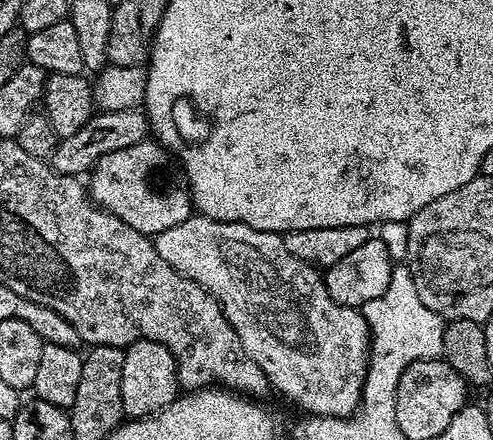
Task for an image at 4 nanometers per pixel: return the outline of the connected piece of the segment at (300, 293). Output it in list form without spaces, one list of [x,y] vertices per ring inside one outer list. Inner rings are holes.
[[[195,213],[181,221],[181,225],[173,225],[173,229],[154,236],[153,242],[157,253],[161,253],[173,269],[204,287],[219,303],[245,353],[257,361],[274,390],[276,387],[285,398],[292,399],[308,416],[313,416],[313,409],[315,415],[321,415],[323,409],[323,415],[346,419],[359,410],[365,398],[371,330],[367,328],[362,310],[333,301],[324,276],[318,270],[307,271],[309,264],[303,267],[305,261],[295,263],[293,253],[285,249],[283,235],[271,239],[274,233]],[[317,349],[325,355],[319,367],[325,393],[309,395],[307,369],[311,367],[307,365],[311,365],[313,359],[315,367]],[[345,397],[347,407],[343,407]]]

